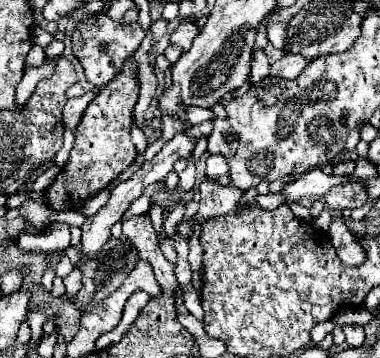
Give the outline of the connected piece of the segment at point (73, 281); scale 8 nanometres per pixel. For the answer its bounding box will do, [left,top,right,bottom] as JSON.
[61,268,83,302]

